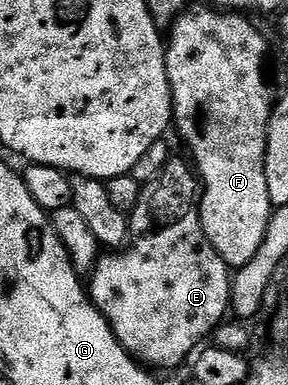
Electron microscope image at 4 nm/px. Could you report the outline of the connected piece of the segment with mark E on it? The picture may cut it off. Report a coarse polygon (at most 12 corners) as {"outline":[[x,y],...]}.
{"outline":[[190,161],[142,187],[89,298],[129,355],[177,368],[230,311]]}

